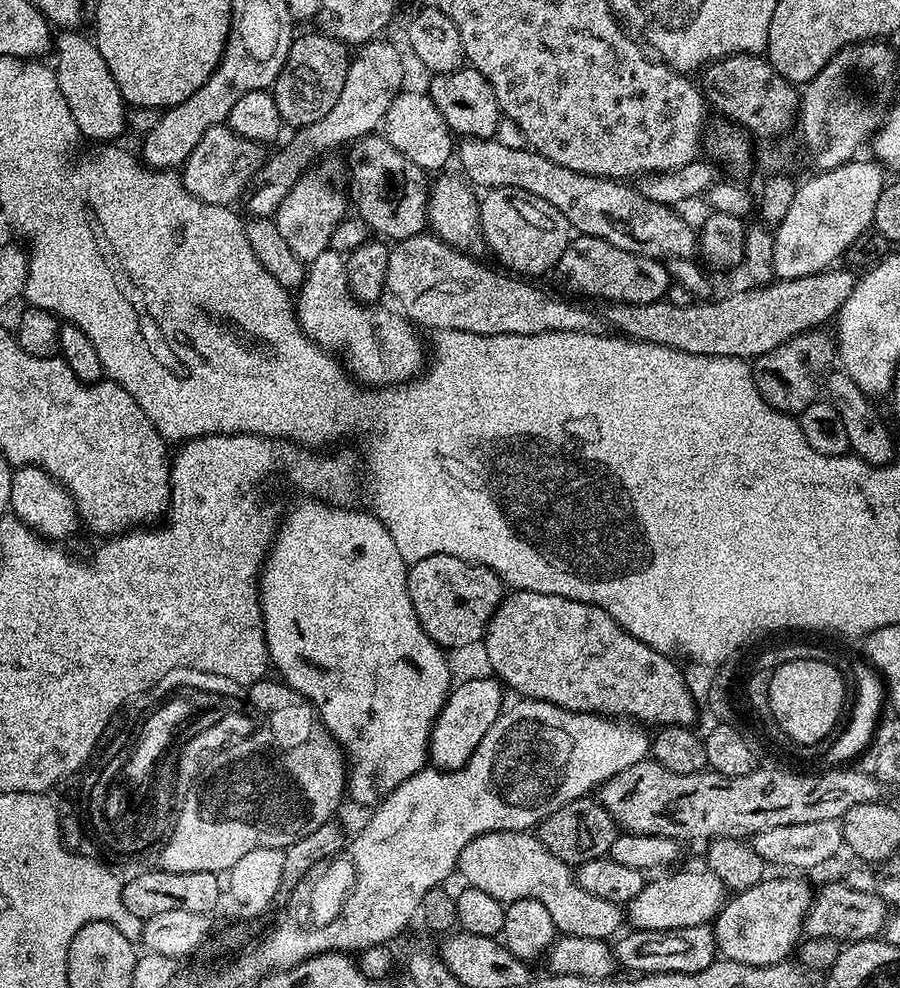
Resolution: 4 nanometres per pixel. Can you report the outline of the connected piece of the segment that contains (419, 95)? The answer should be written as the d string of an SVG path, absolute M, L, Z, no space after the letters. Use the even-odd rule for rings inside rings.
M401 90L394 98L394 102L390 102L390 110L386 110L382 135L390 142L390 146L394 146L394 150L398 150L398 154L410 158L414 166L424 169L429 174L436 174L447 169L444 167L447 166L448 159L451 156L453 159L454 156L454 133L450 130L450 126L446 126L446 118L442 118L438 106L434 106L427 91Z

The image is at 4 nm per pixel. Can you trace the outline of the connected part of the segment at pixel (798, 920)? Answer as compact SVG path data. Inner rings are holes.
M784 874L777 880L765 878L760 883L750 886L750 890L735 893L720 909L714 923L711 925L712 933L716 939L717 953L723 959L742 962L746 966L770 966L771 964L785 963L793 955L794 949L801 943L804 931L804 919L812 905L814 888L804 880L799 880L799 875Z

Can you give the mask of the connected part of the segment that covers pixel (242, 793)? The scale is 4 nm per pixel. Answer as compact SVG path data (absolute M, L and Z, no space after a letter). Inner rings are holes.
M276 678L259 680L247 689L246 695L257 713L263 717L264 731L256 735L255 741L248 740L228 751L228 755L220 756L220 760L216 760L216 764L208 768L204 784L200 784L200 788L196 788L196 792L188 796L185 816L181 817L179 828L169 845L164 847L163 854L163 863L178 874L224 874L250 850L262 847L288 849L331 821L336 816L340 803L346 800L346 757L320 721L320 715L316 713L312 703Z

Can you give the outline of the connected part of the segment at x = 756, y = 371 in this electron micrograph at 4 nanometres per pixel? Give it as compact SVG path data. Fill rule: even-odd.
M813 330L753 359L752 377L755 386L771 411L781 415L798 416L806 406L810 406L817 399L816 371L828 362L828 340L830 344L829 333L827 336L824 330Z

